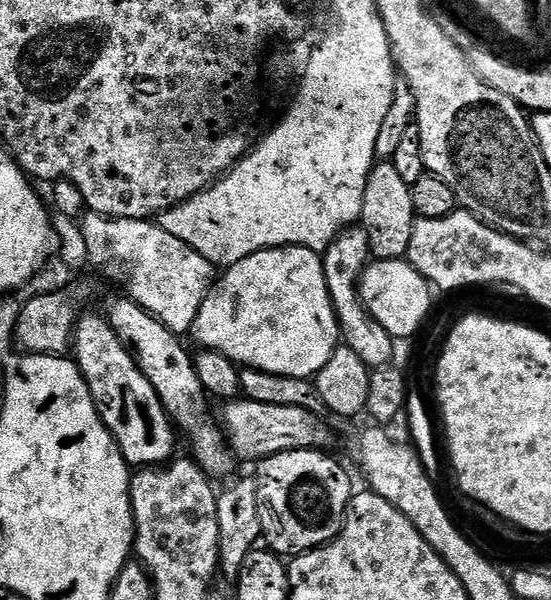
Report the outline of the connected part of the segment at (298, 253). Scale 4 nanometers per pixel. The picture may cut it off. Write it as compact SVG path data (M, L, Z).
M263 248L261 252L255 252L246 258L242 258L242 262L234 262L229 268L223 269L222 275L213 283L206 294L190 331L191 338L193 337L200 343L199 347L201 349L214 350L218 354L233 360L237 366L257 368L270 374L302 378L303 380L314 378L318 374L318 370L322 370L322 366L326 366L326 362L330 362L330 354L334 354L334 350L341 343L342 337L330 298L330 290L326 286L326 274L324 273L324 261L321 253L309 248Z

